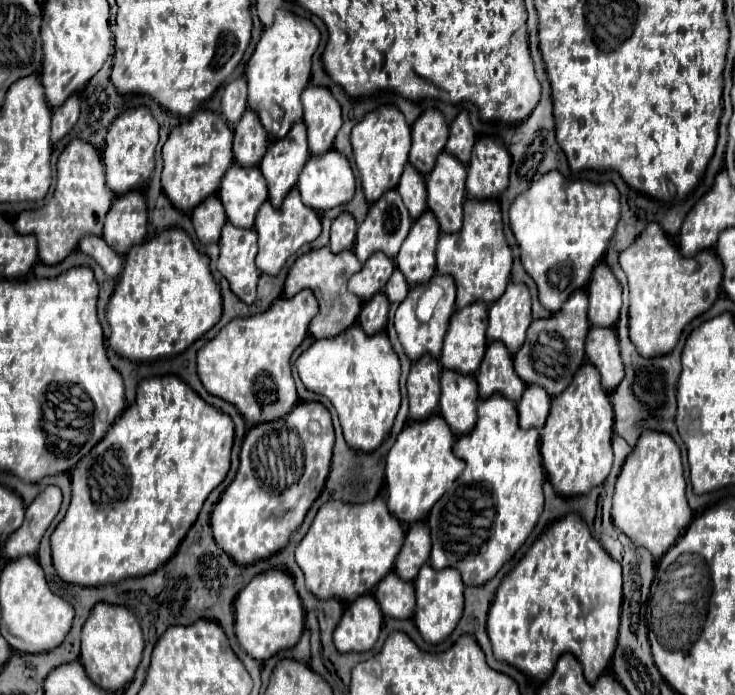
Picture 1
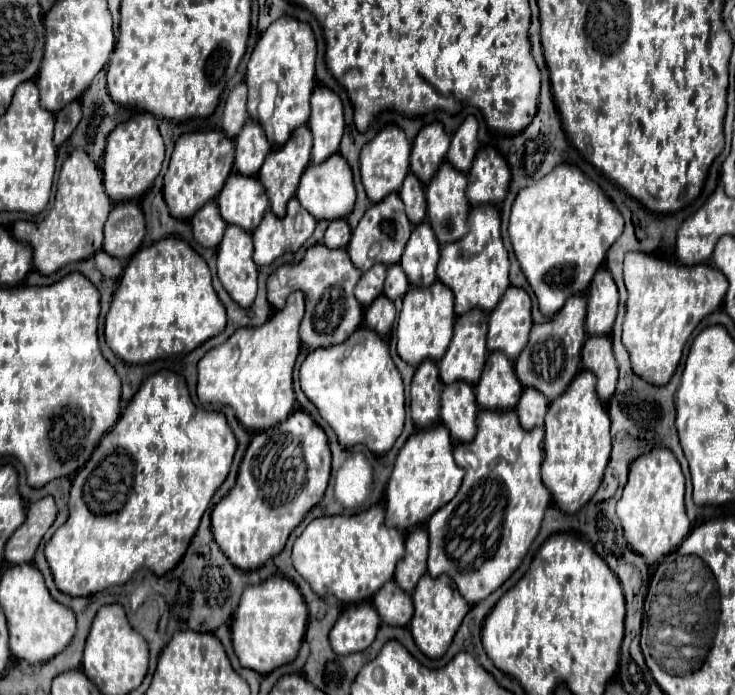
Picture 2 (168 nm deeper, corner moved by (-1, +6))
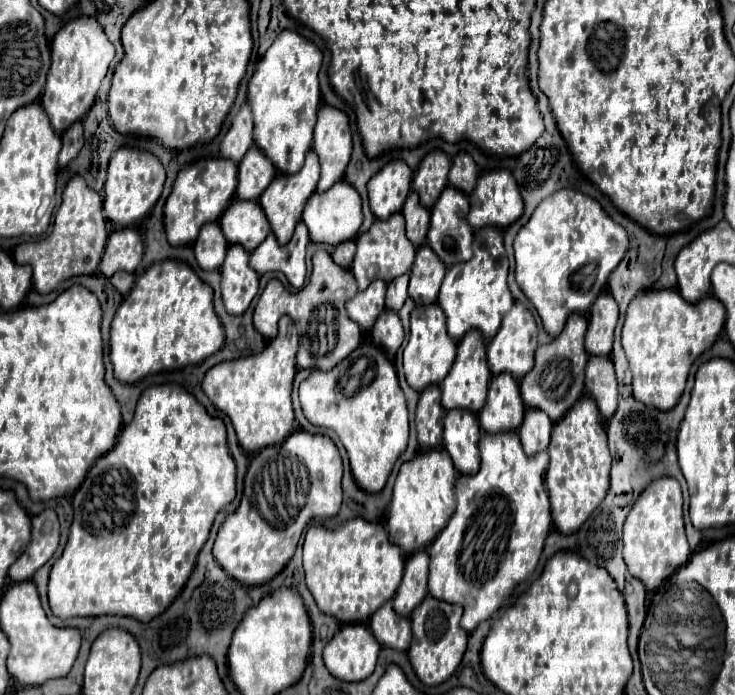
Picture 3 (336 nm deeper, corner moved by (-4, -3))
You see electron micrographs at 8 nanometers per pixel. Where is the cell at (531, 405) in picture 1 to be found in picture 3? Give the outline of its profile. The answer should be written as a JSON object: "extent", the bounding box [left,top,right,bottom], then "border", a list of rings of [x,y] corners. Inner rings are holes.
{"extent":[519,409,553,455],"border":[[[527,409],[523,425],[519,427],[519,437],[521,437],[523,449],[527,451],[527,455],[535,455],[535,453],[547,449],[547,443],[551,437],[551,427],[553,427],[553,423],[545,411]]]}

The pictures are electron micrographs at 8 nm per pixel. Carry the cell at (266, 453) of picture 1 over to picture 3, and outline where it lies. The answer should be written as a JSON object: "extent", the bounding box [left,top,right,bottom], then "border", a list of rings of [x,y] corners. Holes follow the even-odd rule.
{"extent":[213,431,341,587],"border":[[[295,431],[283,443],[259,451],[247,469],[241,505],[217,531],[213,543],[217,563],[249,587],[273,579],[293,557],[309,519],[331,519],[339,513],[341,475],[341,455],[325,435]]]}

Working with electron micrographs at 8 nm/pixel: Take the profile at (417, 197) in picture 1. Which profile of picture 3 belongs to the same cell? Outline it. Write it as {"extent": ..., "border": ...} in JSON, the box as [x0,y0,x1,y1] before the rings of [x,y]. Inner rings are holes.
{"extent":[401,191,429,247],"border":[[[415,191],[409,193],[403,209],[401,209],[405,221],[407,221],[407,237],[415,247],[421,247],[427,237],[429,227],[429,209],[421,205],[419,195]]]}

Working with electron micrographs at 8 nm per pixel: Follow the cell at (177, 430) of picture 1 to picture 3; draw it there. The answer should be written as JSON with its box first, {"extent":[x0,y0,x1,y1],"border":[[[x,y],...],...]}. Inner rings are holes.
{"extent":[49,383,235,621],"border":[[[163,383],[163,385],[151,385],[147,387],[139,401],[137,401],[137,409],[135,409],[135,417],[129,425],[123,427],[117,445],[105,453],[103,457],[97,459],[97,463],[91,467],[91,471],[87,473],[85,481],[81,483],[81,487],[75,491],[73,495],[73,509],[75,509],[75,517],[73,517],[73,525],[69,531],[69,539],[67,545],[63,549],[63,555],[53,563],[51,567],[51,575],[49,575],[49,605],[51,611],[61,617],[61,619],[69,619],[69,617],[97,617],[97,615],[129,615],[135,617],[139,621],[151,621],[155,615],[163,613],[171,601],[177,597],[179,589],[187,583],[197,553],[201,551],[201,547],[205,545],[211,525],[215,521],[215,515],[233,501],[235,497],[235,461],[229,453],[229,445],[227,445],[227,429],[225,423],[217,417],[211,417],[205,407],[181,385],[175,383]]]}

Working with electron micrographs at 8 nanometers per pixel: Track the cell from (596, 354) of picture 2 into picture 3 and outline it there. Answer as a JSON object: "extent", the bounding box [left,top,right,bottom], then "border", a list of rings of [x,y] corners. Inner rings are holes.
{"extent":[585,355,617,419],"border":[[[591,355],[585,367],[585,391],[597,401],[603,419],[617,409],[617,377],[609,357]]]}

